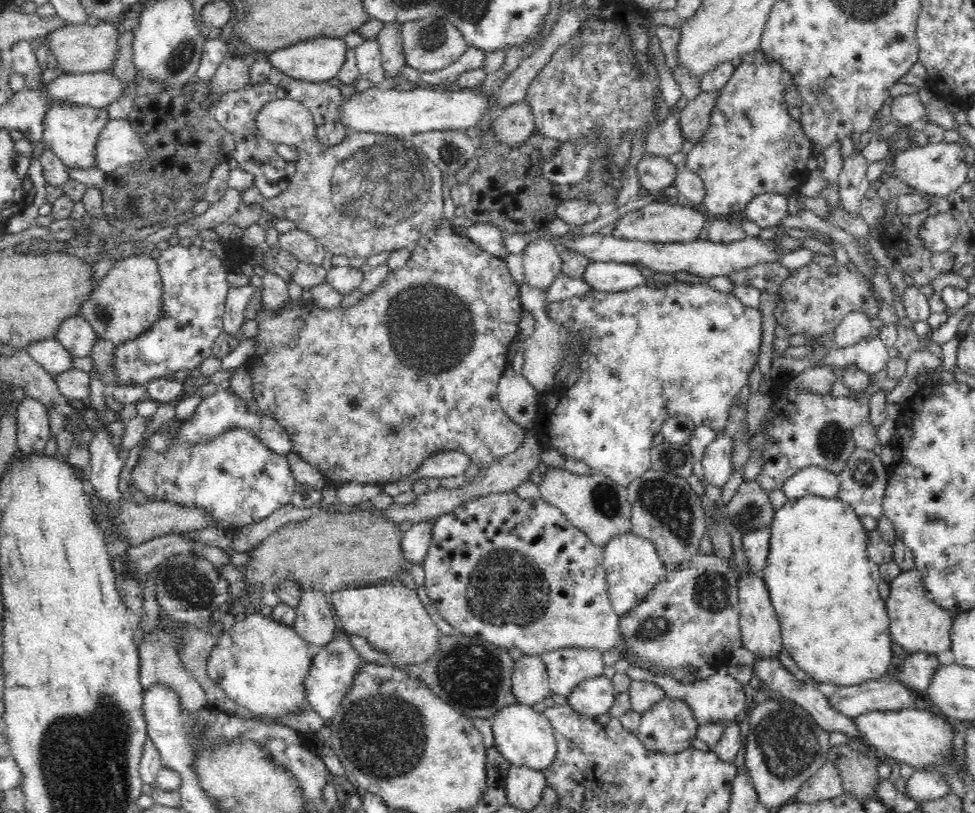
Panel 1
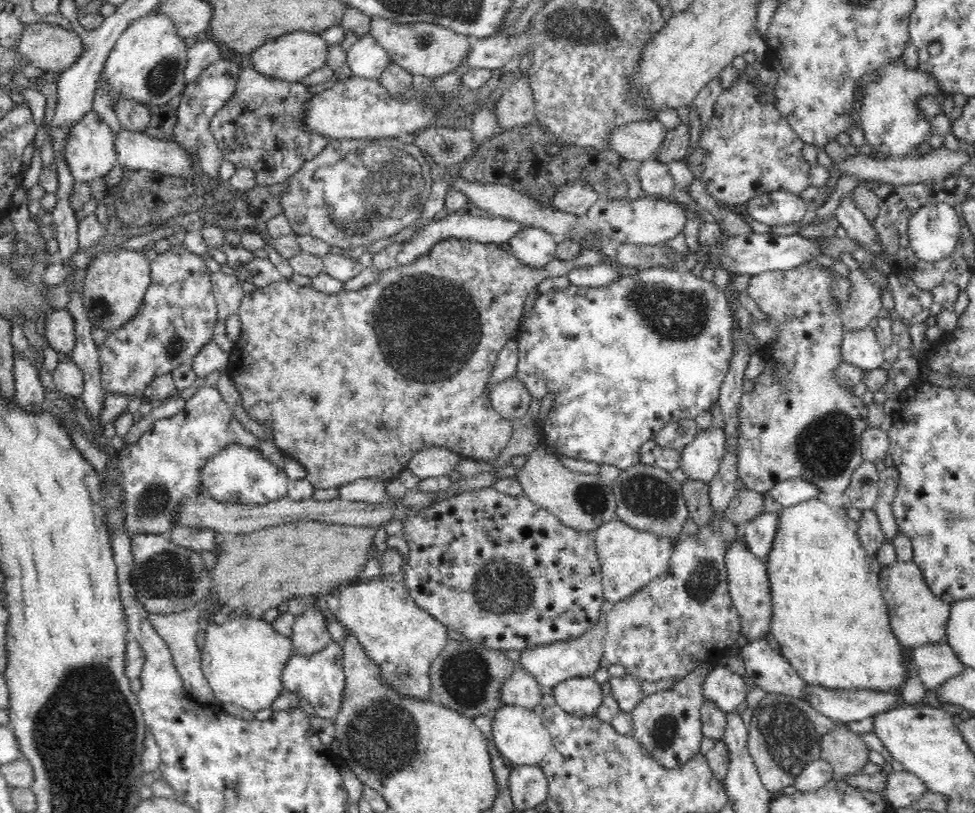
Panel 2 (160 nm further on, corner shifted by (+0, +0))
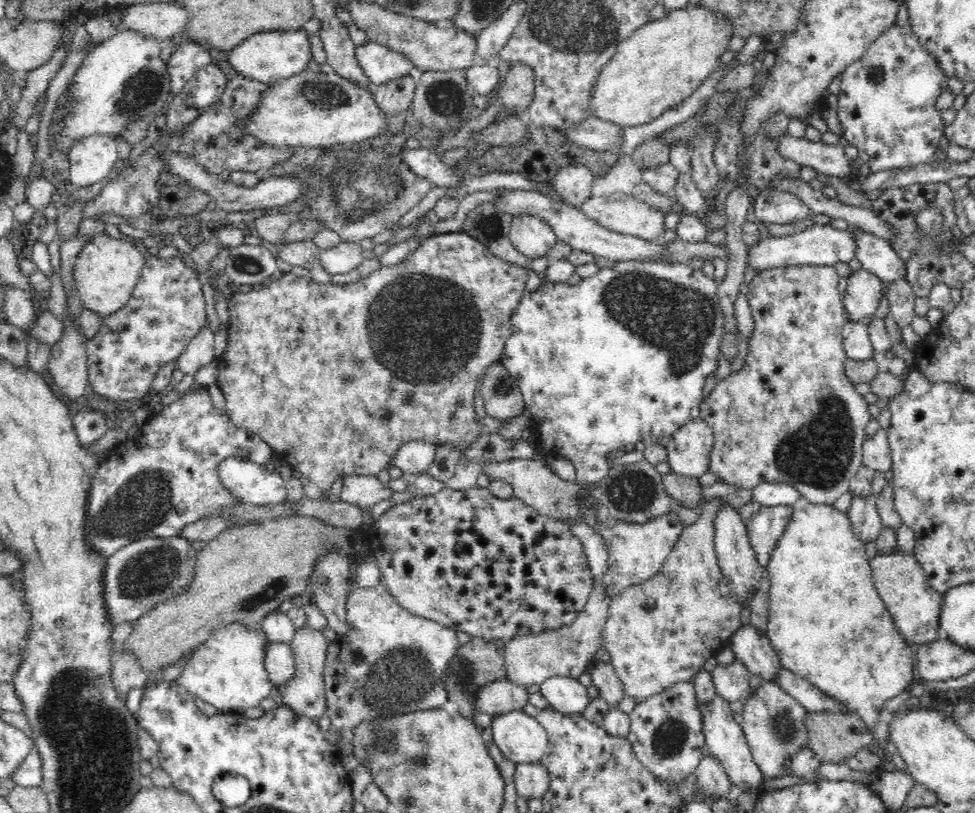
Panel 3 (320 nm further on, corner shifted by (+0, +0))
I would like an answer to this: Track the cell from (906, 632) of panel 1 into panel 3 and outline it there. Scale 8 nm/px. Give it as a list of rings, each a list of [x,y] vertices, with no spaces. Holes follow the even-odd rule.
[[[896,546],[890,552],[878,550],[868,563],[873,572],[875,588],[902,637],[909,642],[916,642],[919,646],[938,639],[942,635],[939,621],[943,594],[927,584],[926,575],[916,557],[902,552]]]

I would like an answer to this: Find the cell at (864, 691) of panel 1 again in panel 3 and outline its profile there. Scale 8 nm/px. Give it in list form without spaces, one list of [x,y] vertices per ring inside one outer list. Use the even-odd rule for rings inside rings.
[[[782,664],[776,678],[771,680],[786,694],[794,697],[807,711],[833,710],[834,712],[847,712],[842,703],[838,703],[838,701],[826,695],[825,692],[810,684],[807,679],[790,672]]]

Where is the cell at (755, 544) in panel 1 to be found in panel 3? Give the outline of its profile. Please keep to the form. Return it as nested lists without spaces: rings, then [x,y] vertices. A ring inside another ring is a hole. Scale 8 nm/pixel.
[[[790,504],[761,505],[758,512],[753,512],[746,521],[750,546],[762,569],[766,570],[772,551],[778,546],[795,508],[796,506]]]

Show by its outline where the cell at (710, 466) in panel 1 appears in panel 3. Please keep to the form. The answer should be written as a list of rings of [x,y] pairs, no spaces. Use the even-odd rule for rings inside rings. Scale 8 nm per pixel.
[[[699,416],[684,422],[666,444],[670,471],[698,477],[708,472],[708,456],[712,450],[712,427]]]

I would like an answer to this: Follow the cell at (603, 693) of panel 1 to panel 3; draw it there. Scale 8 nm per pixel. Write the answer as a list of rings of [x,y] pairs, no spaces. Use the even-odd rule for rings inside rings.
[[[552,676],[544,680],[539,688],[550,706],[564,714],[580,715],[590,702],[587,687],[582,685],[577,678]]]

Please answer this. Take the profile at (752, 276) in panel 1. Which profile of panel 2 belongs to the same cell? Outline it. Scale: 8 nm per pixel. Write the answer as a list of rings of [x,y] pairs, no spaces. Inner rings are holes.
[[[810,261],[806,264],[798,265],[796,268],[781,271],[766,271],[751,276],[747,292],[766,315],[766,320],[774,324],[778,331],[775,339],[769,340],[772,352],[766,350],[762,352],[763,360],[766,360],[763,370],[754,378],[754,388],[750,392],[743,390],[740,404],[738,404],[738,426],[737,436],[734,436],[734,455],[736,455],[736,472],[738,479],[743,482],[743,486],[751,491],[764,493],[770,491],[770,488],[776,486],[779,482],[790,480],[791,478],[800,478],[814,484],[818,491],[824,494],[843,494],[851,482],[853,472],[863,463],[861,453],[861,440],[864,431],[869,427],[869,404],[862,401],[862,398],[855,396],[851,389],[840,385],[836,378],[836,369],[839,368],[843,361],[841,346],[845,328],[842,322],[843,309],[835,304],[835,300],[830,295],[830,272],[832,269],[818,264],[816,261]]]

